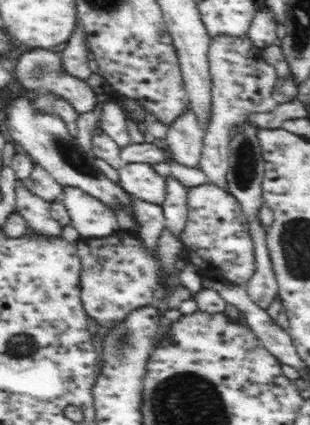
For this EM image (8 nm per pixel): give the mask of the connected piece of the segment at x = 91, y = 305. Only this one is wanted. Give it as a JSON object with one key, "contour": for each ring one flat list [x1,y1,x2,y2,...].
{"contour":[[122,229,109,238,94,238,83,240,78,238,77,253,79,262,124,262,124,264,82,264,82,270,86,272,86,278,79,278,82,282,82,304,87,316,98,322,110,322,118,319,118,314,126,316,126,310,135,309,138,306,155,304,153,291,161,288,157,282,159,275,159,262,157,250,149,252,139,237,134,233]]}

